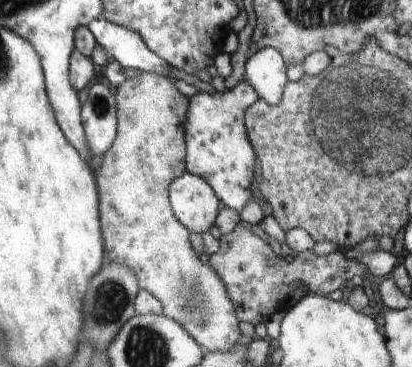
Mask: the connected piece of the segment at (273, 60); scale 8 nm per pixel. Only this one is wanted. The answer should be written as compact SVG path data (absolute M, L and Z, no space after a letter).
M263 47L255 54L249 55L245 76L259 98L267 104L275 105L282 99L288 82L287 68L278 50Z

